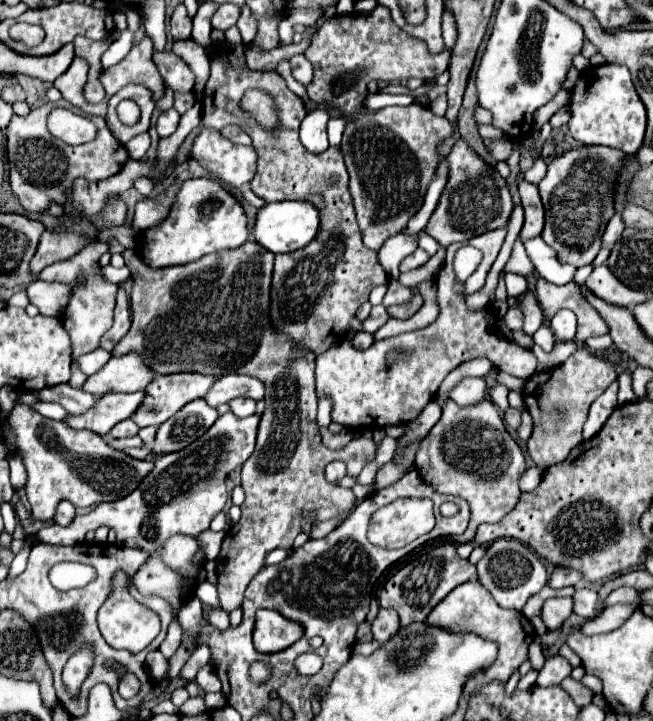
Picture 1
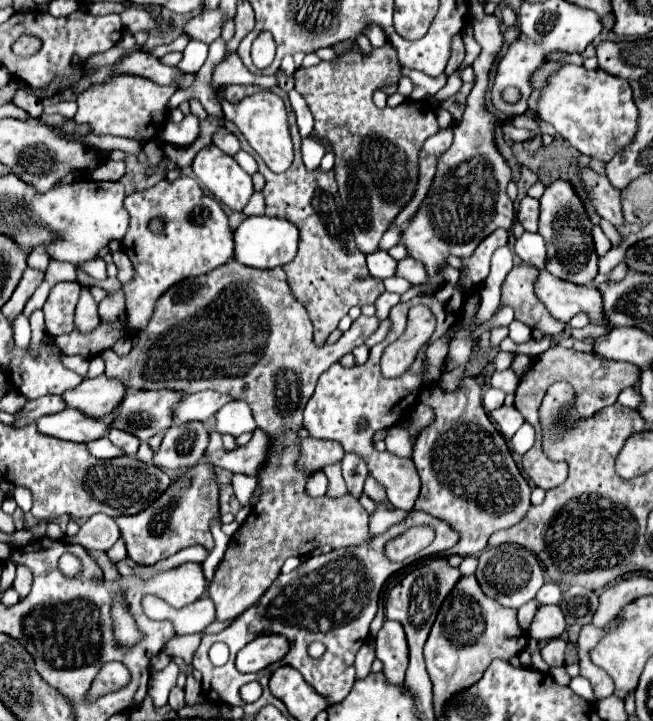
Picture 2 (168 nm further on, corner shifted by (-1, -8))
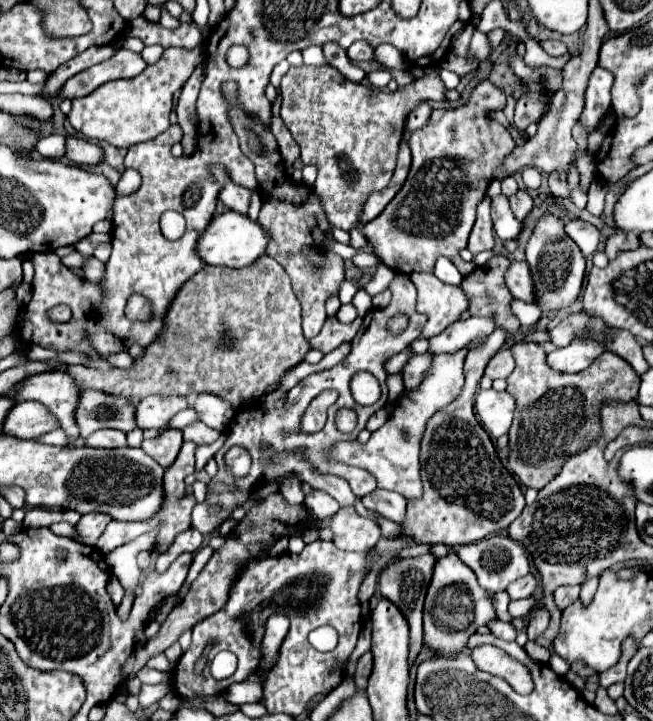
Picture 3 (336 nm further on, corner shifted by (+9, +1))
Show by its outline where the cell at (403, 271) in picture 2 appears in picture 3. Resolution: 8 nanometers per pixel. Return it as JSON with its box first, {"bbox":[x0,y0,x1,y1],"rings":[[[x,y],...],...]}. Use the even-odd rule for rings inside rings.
{"bbox":[352,253,382,269],"rings":[[[358,253],[356,257],[352,257],[352,261],[354,261],[354,265],[356,265],[356,267],[360,267],[360,269],[376,267],[376,265],[380,265],[380,263],[382,263],[382,261],[380,261],[380,257],[376,257],[376,255],[366,255],[366,253]]]}

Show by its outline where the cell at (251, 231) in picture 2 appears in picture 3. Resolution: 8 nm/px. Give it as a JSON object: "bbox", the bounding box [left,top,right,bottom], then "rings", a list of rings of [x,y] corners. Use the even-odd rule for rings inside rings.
{"bbox":[198,211,270,267],"rings":[[[226,211],[222,215],[214,215],[212,223],[208,225],[208,229],[198,241],[198,253],[208,265],[246,267],[246,265],[252,265],[258,257],[266,255],[268,241],[270,241],[270,235],[258,221],[238,211]]]}

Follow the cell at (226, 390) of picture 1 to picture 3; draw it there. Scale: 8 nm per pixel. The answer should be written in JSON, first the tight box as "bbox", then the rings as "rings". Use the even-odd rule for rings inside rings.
{"bbox":[136,395,190,431],"rings":[[[150,395],[136,405],[136,421],[140,429],[162,431],[172,415],[184,411],[190,405],[188,397],[182,395]]]}

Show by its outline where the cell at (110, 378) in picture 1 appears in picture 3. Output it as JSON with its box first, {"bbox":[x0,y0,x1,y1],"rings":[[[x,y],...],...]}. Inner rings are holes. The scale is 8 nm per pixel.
{"bbox":[6,371,82,439],"rings":[[[54,371],[54,373],[38,373],[24,387],[14,393],[10,389],[6,397],[16,401],[40,401],[46,405],[56,419],[60,419],[62,429],[68,433],[70,439],[78,437],[78,423],[76,423],[76,407],[80,403],[82,387],[68,371]]]}

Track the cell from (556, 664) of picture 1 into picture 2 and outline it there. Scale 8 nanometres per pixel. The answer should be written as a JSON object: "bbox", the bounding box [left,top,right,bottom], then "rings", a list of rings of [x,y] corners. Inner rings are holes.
{"bbox":[542,638,566,666],"rings":[[[554,638],[542,644],[542,658],[546,660],[548,666],[564,666],[564,648],[566,640],[564,638]]]}

